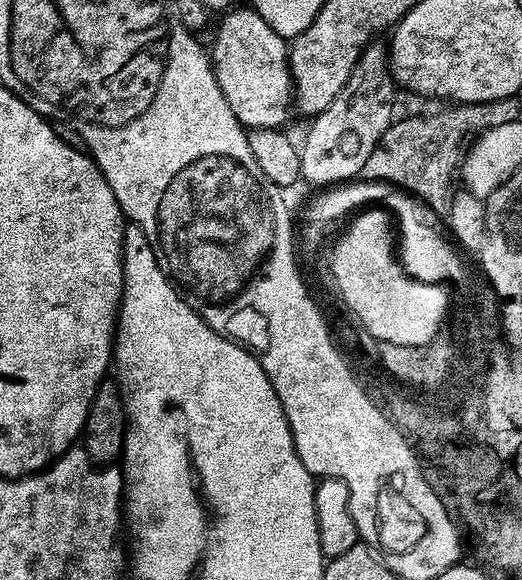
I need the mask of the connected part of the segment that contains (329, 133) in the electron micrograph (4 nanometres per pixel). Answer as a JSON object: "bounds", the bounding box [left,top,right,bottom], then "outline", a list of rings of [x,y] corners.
{"bounds":[300,40,398,188],"outline":[[[373,40],[358,56],[358,64],[350,72],[350,80],[342,84],[342,92],[334,96],[330,108],[311,119],[312,127],[308,130],[300,148],[300,176],[301,179],[314,188],[336,187],[350,183],[359,175],[362,164],[366,164],[370,152],[382,140],[386,128],[390,128],[394,121],[392,105],[396,102],[398,87],[392,77],[390,65],[390,50]]]}

